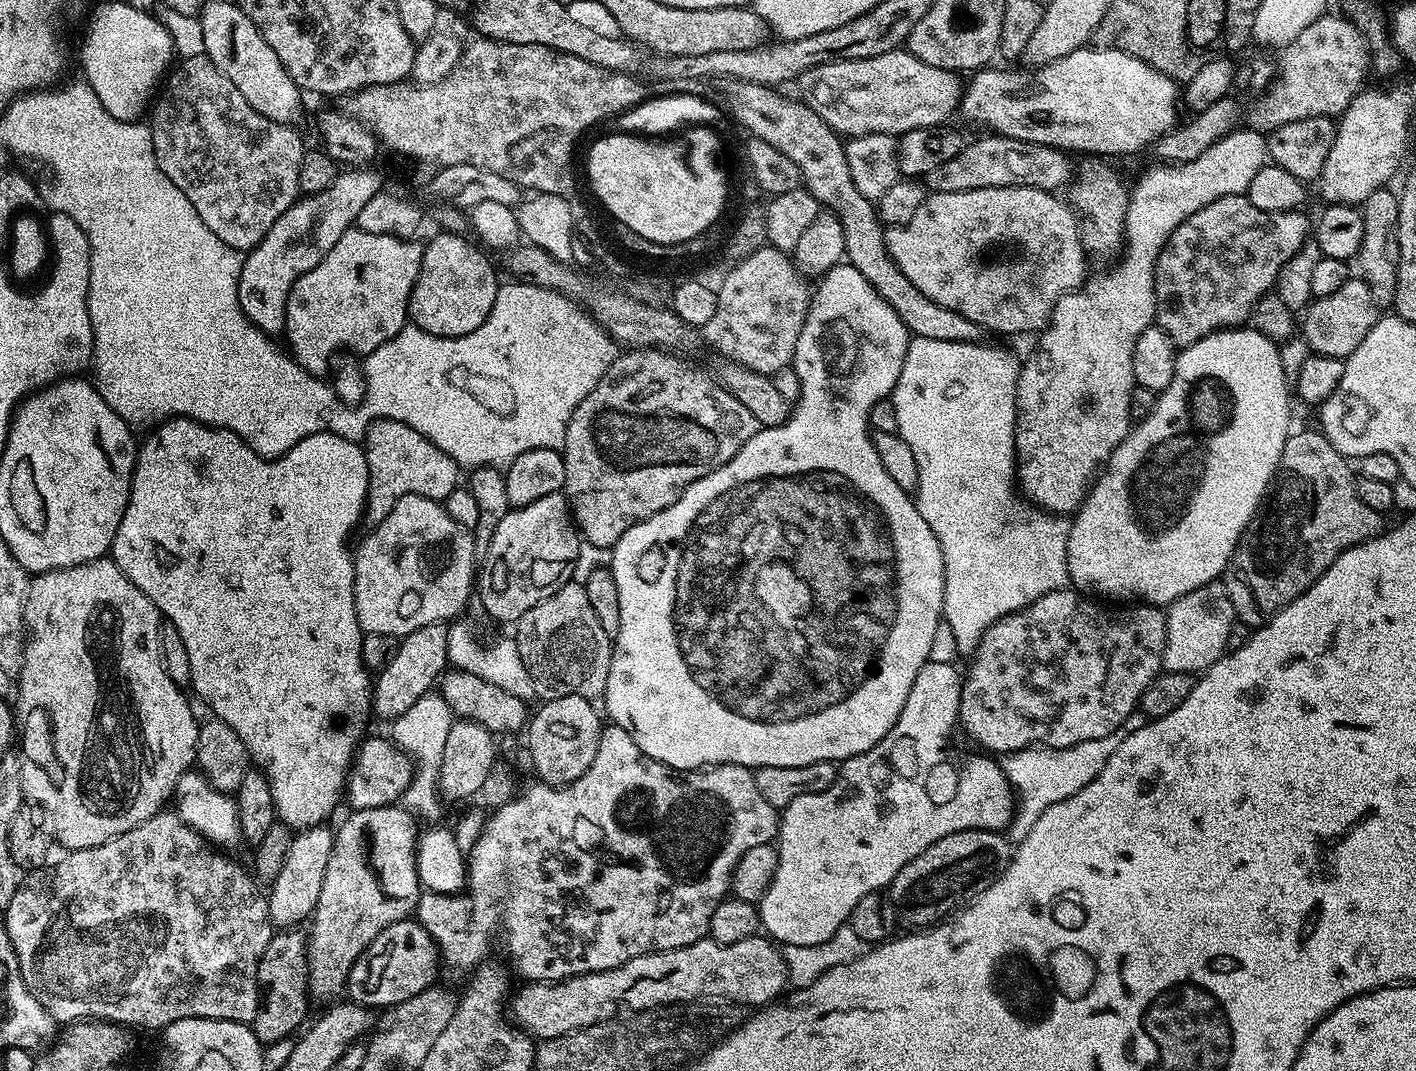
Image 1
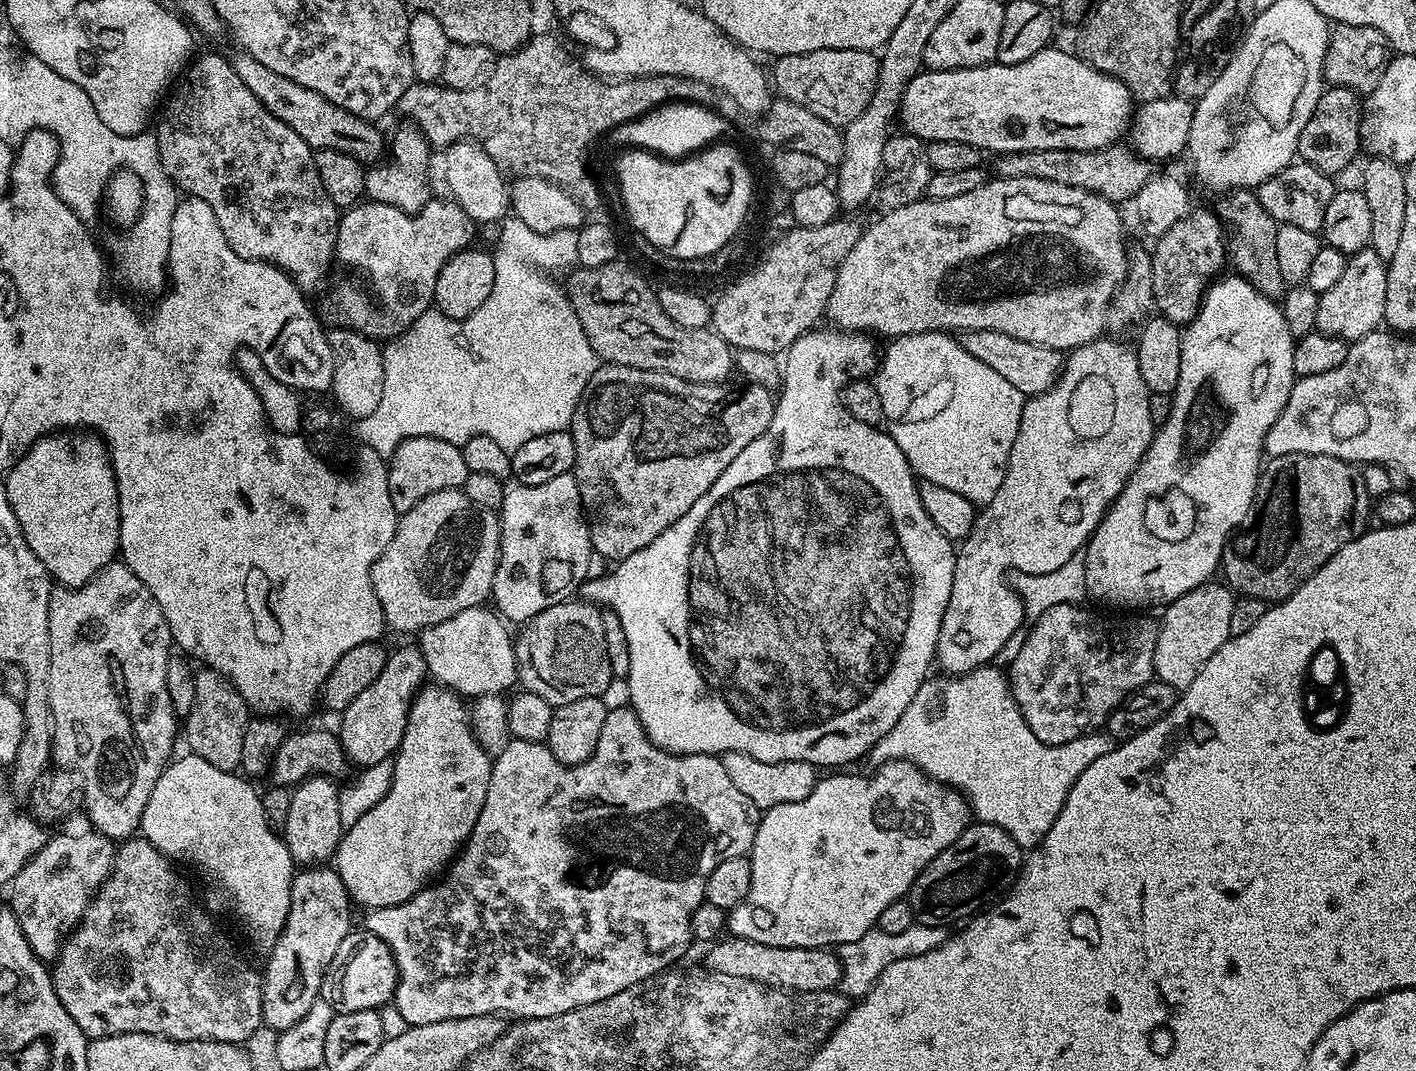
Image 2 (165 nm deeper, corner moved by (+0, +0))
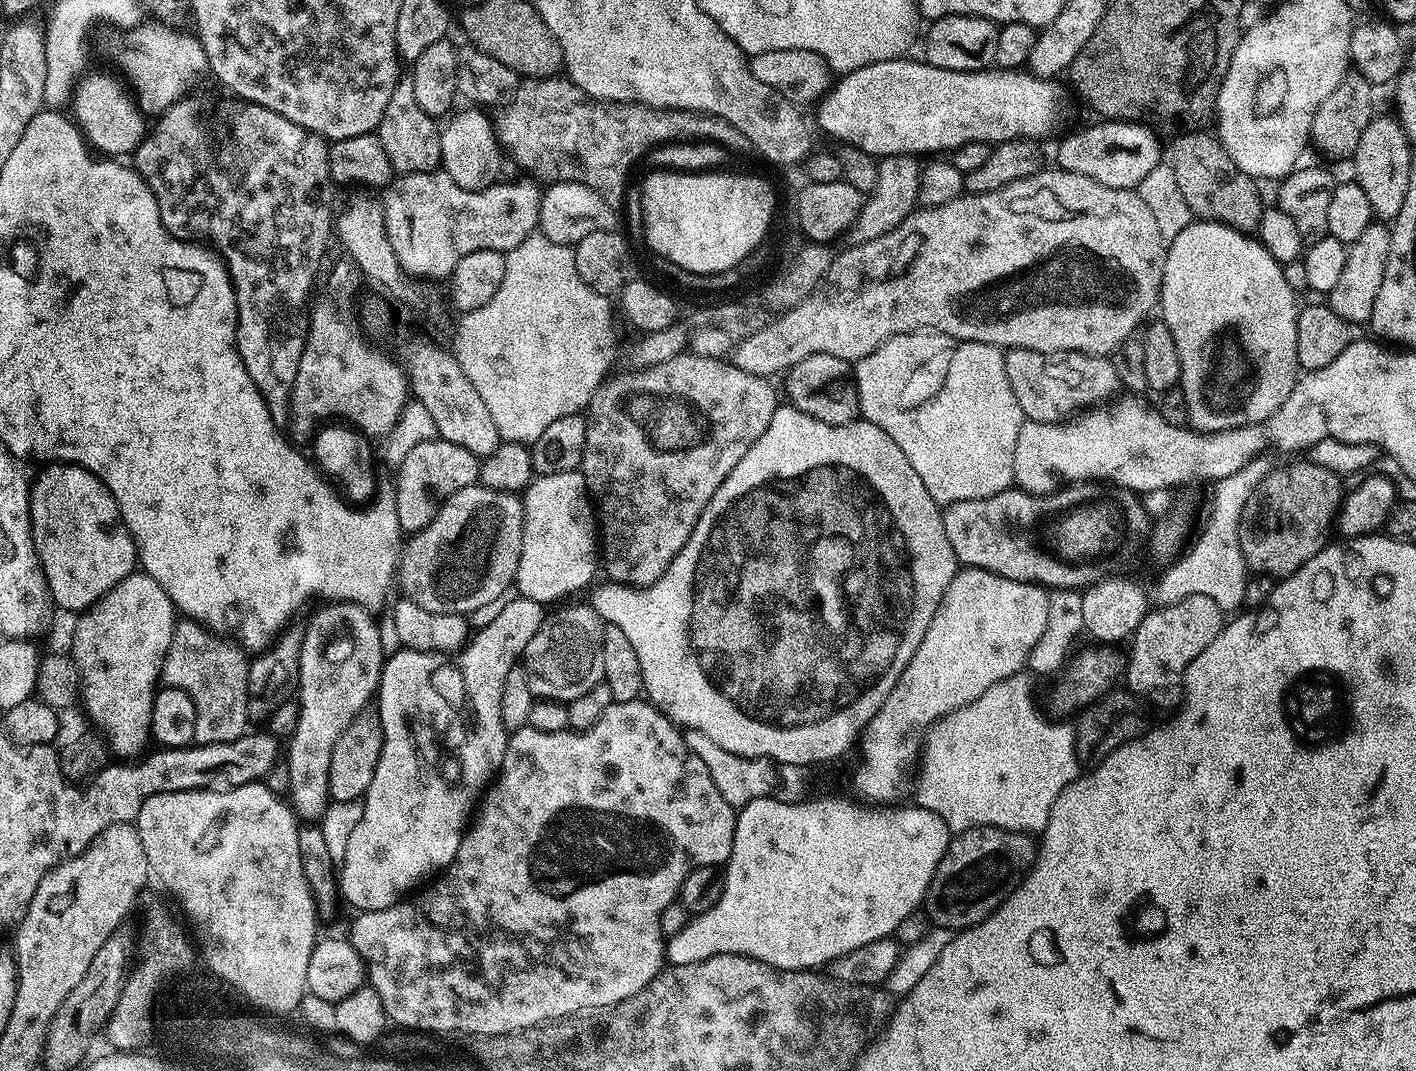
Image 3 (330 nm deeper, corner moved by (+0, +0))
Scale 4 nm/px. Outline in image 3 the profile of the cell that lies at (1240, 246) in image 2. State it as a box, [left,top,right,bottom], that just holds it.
[1170,132,1266,234]

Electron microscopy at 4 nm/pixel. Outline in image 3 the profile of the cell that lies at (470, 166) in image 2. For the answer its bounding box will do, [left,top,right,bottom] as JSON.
[440,106,502,192]

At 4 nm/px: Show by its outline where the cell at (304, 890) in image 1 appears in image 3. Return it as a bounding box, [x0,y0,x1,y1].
[286,602,386,822]

